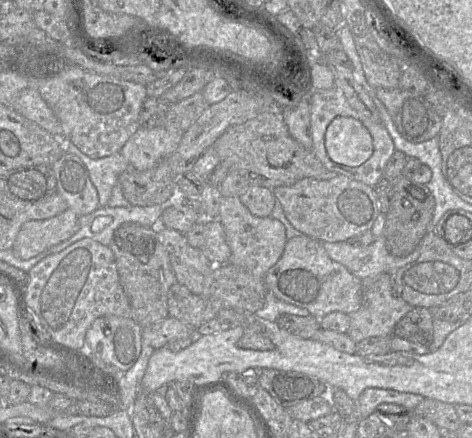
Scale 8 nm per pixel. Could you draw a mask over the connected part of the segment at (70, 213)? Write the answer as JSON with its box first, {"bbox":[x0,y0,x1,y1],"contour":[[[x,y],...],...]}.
{"bbox":[12,209,79,260],"contour":[[[71,209],[45,220],[24,223],[12,251],[22,260],[31,259],[74,235],[79,229],[78,215]]]}

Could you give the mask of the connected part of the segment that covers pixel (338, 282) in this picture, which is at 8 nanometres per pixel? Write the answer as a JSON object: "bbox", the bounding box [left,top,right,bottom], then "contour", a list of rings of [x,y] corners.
{"bbox":[264,234,362,319],"contour":[[[305,234],[287,241],[281,258],[266,273],[264,282],[268,291],[277,298],[307,309],[318,319],[337,311],[350,315],[362,305],[362,280],[332,260],[322,242]]]}

